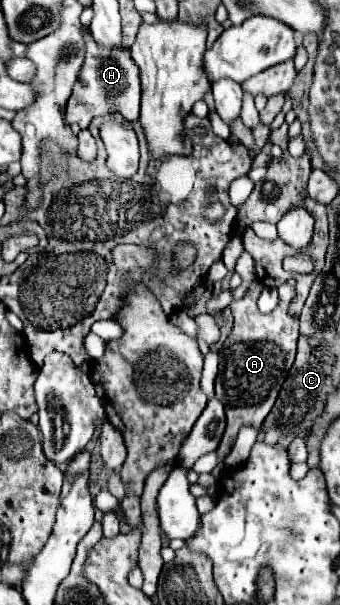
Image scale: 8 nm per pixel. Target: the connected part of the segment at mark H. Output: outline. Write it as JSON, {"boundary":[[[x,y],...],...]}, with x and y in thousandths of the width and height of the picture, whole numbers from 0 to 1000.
{"boundary":[[[247,48],[253,64],[253,101],[229,124],[229,134],[218,140],[212,160],[194,174],[194,203],[229,203],[235,213],[253,213],[265,200],[288,190],[312,190],[324,183],[347,183],[376,197],[406,197],[412,183],[412,131],[406,131],[406,111],[388,101],[376,81],[306,81],[282,74],[265,51]]]}

